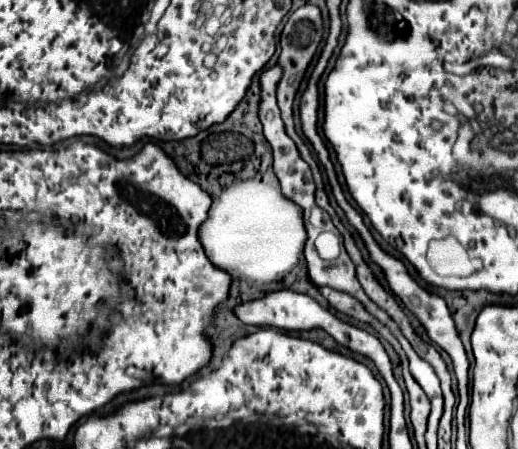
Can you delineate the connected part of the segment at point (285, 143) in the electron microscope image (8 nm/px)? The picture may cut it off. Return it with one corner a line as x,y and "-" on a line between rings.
271,67
271,69
265,69
261,75
259,75
259,85
261,85
261,93
259,93
259,117
261,117
261,123
263,123
263,133
265,133
265,139
269,141
271,149
273,149
273,169
275,169
275,175
281,183
281,191
287,199
291,199
293,203
297,203
301,209
303,209
303,221
307,227
313,227
311,225
311,211
315,207
315,183
313,183
313,177
311,177
311,171
309,171
309,165
299,157
299,151
295,147
295,143
287,137
285,133
285,127
283,127
283,121
281,121
281,115
279,115
279,107
277,107
277,99
275,99
275,87
277,87
277,81
281,79
281,69
277,67

